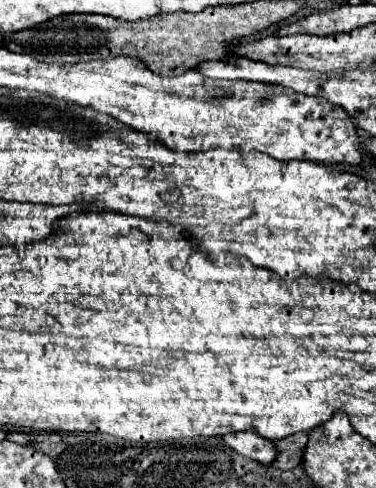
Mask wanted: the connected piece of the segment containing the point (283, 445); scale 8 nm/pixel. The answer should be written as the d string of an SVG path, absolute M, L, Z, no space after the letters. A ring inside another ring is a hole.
M293 434L289 438L281 438L275 444L277 458L273 460L273 466L279 470L291 470L299 466L301 462L301 448L305 448L307 434Z

